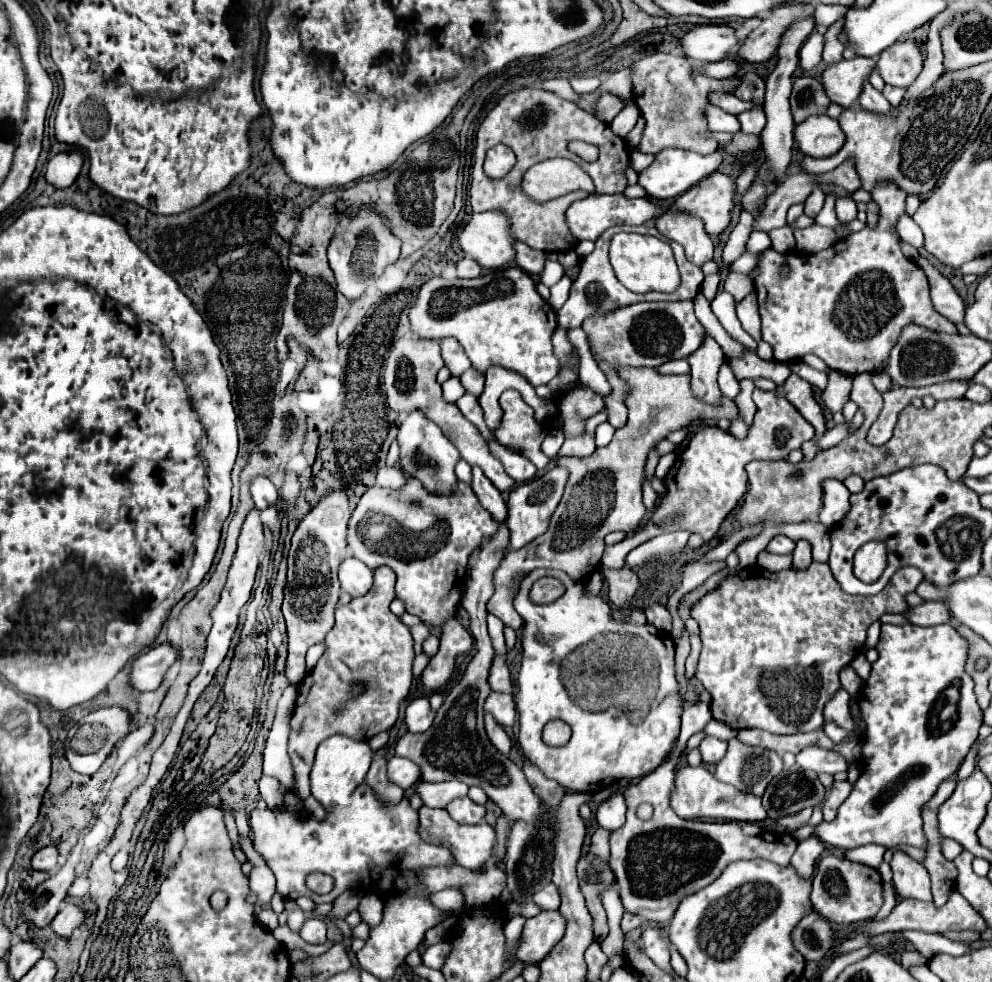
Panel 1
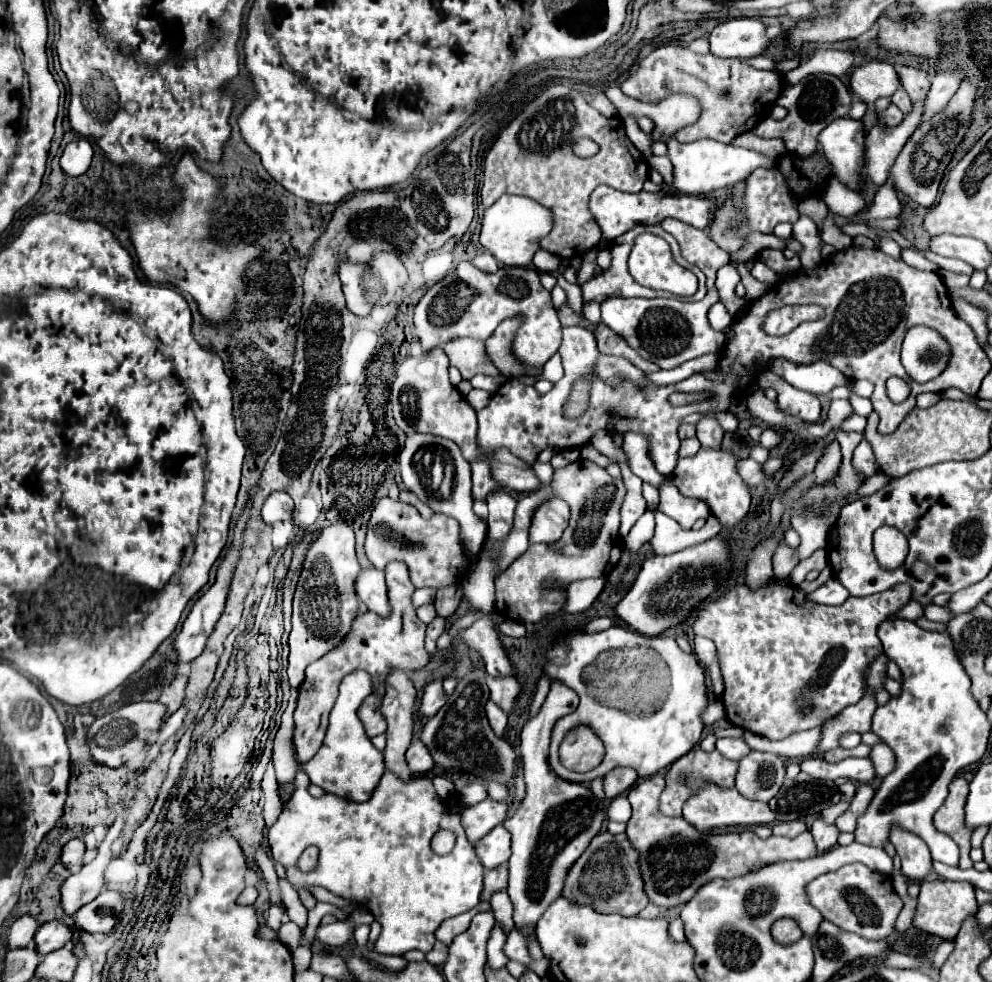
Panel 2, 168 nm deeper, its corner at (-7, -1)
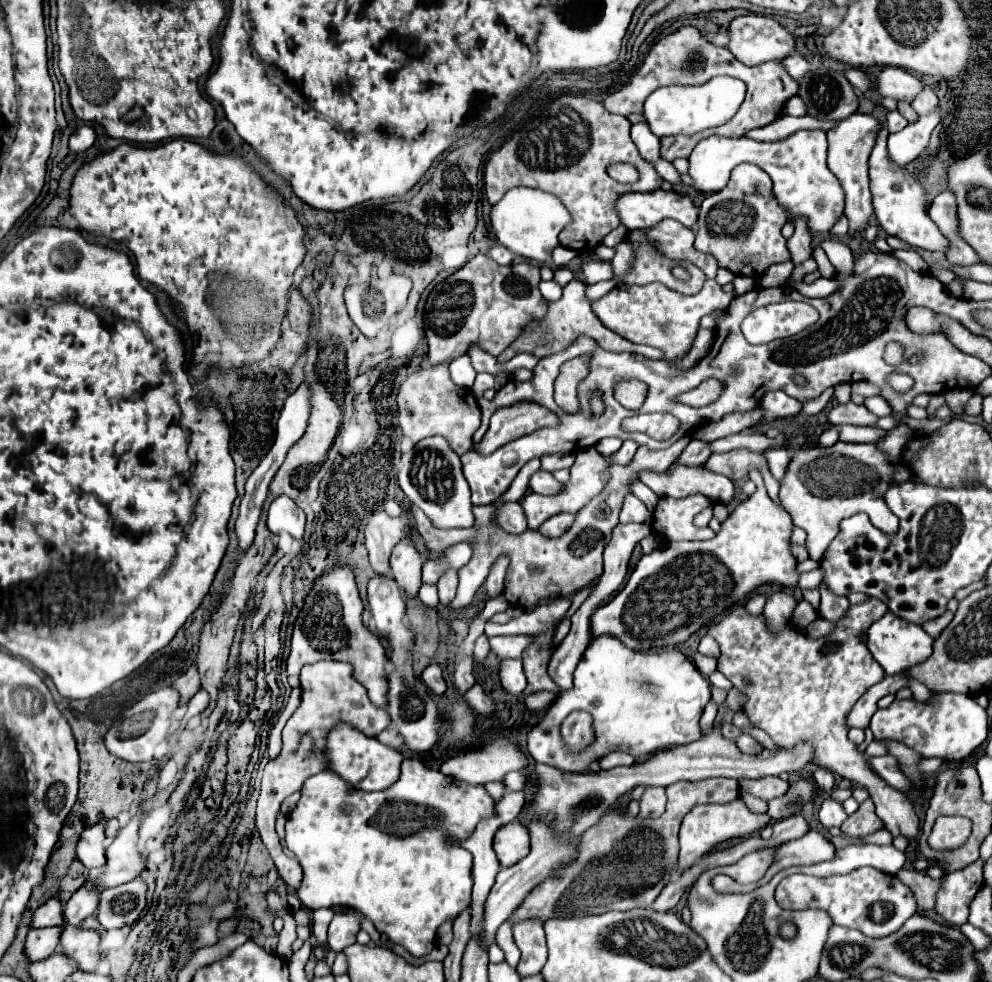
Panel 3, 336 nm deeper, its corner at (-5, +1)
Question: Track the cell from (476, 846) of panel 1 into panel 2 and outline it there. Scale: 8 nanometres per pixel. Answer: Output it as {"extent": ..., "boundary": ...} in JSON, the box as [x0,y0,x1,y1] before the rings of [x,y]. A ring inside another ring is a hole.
{"extent":[473,824,511,868],"boundary":[[[499,824],[473,848],[485,868],[495,868],[499,864],[505,864],[511,856],[511,834],[505,830],[503,824]]]}

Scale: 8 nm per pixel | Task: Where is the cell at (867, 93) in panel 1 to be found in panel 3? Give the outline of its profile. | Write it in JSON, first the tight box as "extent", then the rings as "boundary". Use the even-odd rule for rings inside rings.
{"extent":[887,110,907,132],"boundary":[[[893,110],[893,112],[887,114],[887,130],[889,130],[889,132],[899,132],[899,130],[903,130],[905,126],[907,126],[907,120],[905,120],[897,110]]]}

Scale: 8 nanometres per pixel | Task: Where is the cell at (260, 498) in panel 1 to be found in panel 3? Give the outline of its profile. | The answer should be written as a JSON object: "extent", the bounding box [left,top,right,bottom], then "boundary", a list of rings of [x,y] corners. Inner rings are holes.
{"extent":[267,496,305,538],"boundary":[[[279,496],[273,500],[273,504],[269,508],[267,526],[273,534],[287,532],[293,538],[303,538],[303,534],[305,534],[305,512],[289,496]]]}

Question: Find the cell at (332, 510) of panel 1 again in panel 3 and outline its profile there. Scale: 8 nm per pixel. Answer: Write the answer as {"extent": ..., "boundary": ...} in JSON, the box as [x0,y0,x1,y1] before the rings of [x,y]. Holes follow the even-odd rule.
{"extent":[287,566,387,708],"boundary":[[[337,566],[331,572],[323,574],[309,592],[305,606],[295,622],[287,672],[289,676],[299,676],[305,664],[313,664],[323,658],[349,662],[353,664],[353,678],[369,690],[369,698],[373,700],[373,704],[387,708],[385,704],[387,652],[381,646],[381,640],[363,626],[361,612],[363,604],[357,592],[353,572],[347,566]]]}

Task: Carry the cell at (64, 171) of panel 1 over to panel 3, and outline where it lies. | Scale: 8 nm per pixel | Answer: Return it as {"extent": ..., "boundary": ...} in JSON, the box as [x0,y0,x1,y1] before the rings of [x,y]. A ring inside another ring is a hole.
{"extent":[69,124,95,154],"boundary":[[[85,124],[85,126],[79,126],[79,128],[71,134],[71,138],[69,138],[69,148],[71,148],[73,152],[81,154],[81,152],[85,152],[87,148],[91,148],[93,142],[95,142],[95,130]]]}

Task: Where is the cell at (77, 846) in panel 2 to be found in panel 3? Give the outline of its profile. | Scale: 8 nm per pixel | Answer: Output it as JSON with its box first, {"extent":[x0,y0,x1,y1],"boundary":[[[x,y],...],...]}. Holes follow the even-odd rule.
{"extent":[77,824,105,870],"boundary":[[[93,824],[85,828],[77,844],[77,860],[81,860],[89,870],[99,870],[105,866],[105,826]]]}

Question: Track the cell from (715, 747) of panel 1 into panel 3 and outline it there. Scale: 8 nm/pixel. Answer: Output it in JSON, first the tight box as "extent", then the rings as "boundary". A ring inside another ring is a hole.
{"extent":[737,734,763,754],"boundary":[[[743,734],[743,736],[737,740],[737,748],[739,748],[741,752],[745,752],[745,754],[759,754],[759,752],[763,752],[763,746],[761,746],[753,736],[749,736],[749,734]]]}

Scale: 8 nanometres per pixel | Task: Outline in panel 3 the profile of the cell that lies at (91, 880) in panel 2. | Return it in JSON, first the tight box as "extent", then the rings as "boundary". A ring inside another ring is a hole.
{"extent":[91,820,145,888],"boundary":[[[133,820],[119,830],[115,842],[107,848],[105,870],[97,878],[91,878],[93,882],[99,882],[101,888],[113,888],[135,880],[145,870],[145,856],[137,850],[137,832],[139,820]]]}

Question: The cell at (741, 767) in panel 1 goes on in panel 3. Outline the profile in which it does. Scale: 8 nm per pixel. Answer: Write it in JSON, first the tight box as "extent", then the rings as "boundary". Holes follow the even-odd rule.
{"extent":[739,776,789,800],"boundary":[[[765,776],[761,780],[739,780],[741,784],[741,790],[747,790],[751,792],[753,796],[757,798],[763,798],[763,800],[773,800],[773,798],[779,798],[783,796],[787,790],[789,790],[789,782],[777,778],[777,776]]]}

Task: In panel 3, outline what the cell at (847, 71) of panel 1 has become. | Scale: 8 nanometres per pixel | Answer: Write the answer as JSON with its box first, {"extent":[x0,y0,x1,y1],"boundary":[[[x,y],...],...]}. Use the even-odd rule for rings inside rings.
{"extent":[877,68,925,102],"boundary":[[[883,68],[877,76],[877,90],[881,96],[913,102],[913,98],[925,88],[925,84],[911,72],[901,68]]]}

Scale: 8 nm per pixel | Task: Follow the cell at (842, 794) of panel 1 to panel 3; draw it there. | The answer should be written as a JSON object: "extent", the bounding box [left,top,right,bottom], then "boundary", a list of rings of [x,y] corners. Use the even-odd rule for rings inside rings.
{"extent":[841,800,883,838],"boundary":[[[865,800],[859,810],[855,814],[851,814],[843,824],[841,824],[841,832],[845,836],[853,836],[853,838],[863,838],[867,834],[873,834],[877,830],[883,828],[883,822],[877,818],[875,814],[875,806],[873,800]]]}

